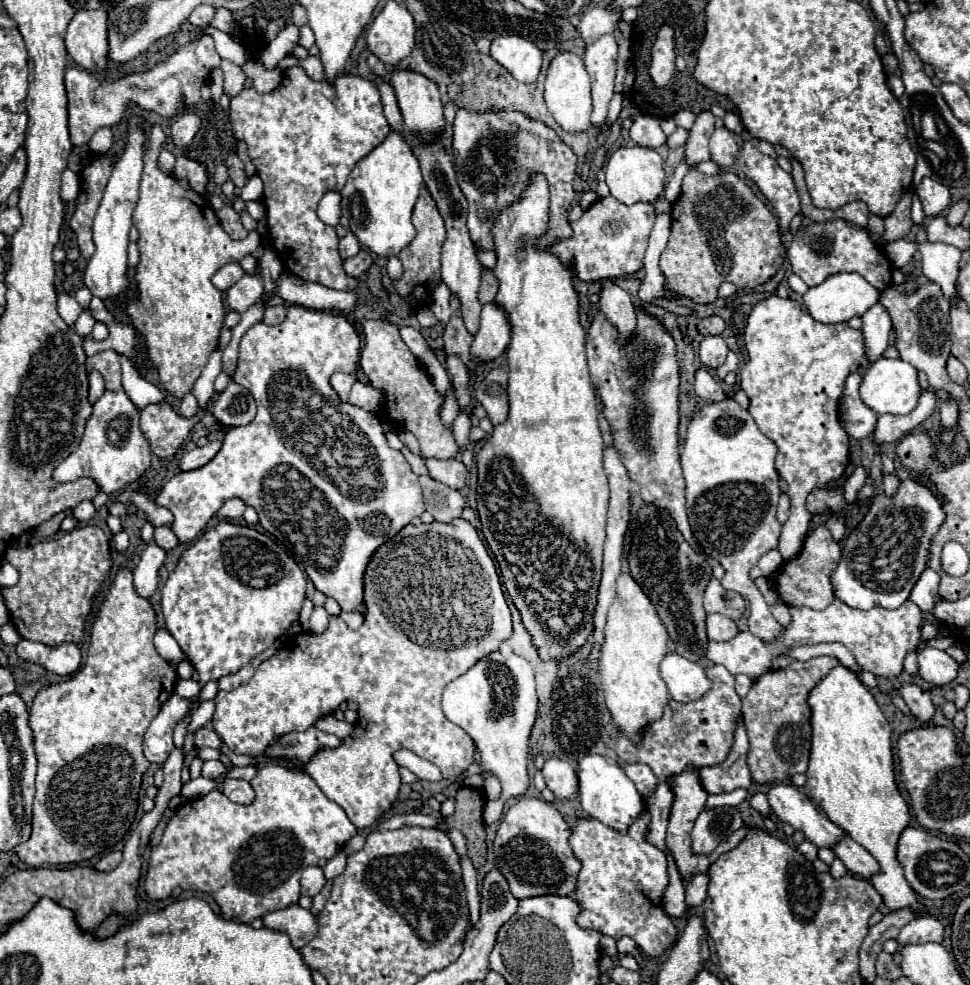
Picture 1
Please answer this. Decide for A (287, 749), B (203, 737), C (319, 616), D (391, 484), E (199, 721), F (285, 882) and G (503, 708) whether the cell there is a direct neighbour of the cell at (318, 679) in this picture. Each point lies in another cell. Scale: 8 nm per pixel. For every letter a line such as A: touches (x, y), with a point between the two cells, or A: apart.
A: touches (287, 733)
B: touches (218, 735)
C: touches (320, 632)
D: touches (370, 558)
E: touches (214, 709)
F: touches (335, 802)
G: touches (443, 691)

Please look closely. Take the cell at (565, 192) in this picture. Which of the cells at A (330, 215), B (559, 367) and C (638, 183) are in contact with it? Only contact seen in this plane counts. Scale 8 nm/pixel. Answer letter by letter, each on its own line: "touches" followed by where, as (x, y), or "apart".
A: apart
B: touches (520, 199)
C: apart

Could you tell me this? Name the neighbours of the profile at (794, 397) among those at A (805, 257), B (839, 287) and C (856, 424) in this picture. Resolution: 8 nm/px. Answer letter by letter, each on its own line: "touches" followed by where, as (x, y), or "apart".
A: apart
B: touches (820, 321)
C: touches (841, 401)

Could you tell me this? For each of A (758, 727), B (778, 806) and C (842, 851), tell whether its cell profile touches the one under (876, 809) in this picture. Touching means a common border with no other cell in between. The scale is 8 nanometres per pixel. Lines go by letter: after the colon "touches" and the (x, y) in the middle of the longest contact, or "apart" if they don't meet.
A: touches (810, 715)
B: touches (821, 811)
C: touches (866, 851)

